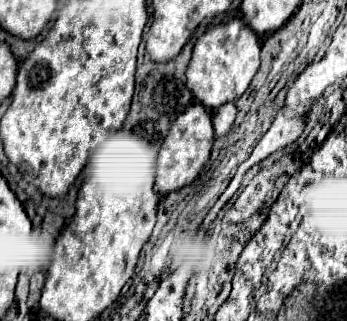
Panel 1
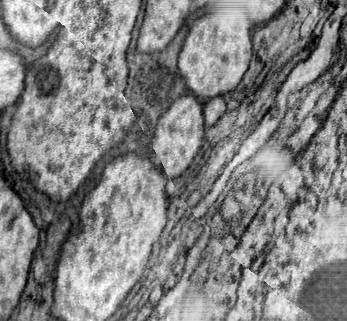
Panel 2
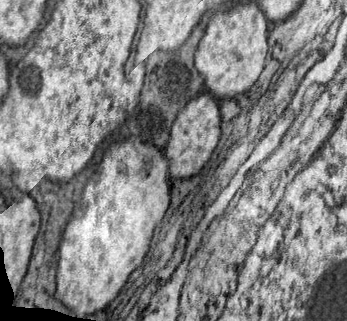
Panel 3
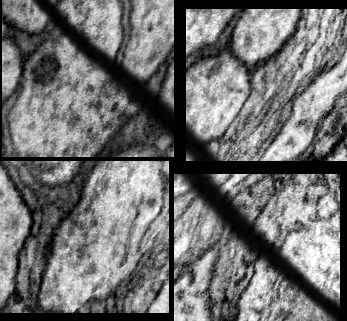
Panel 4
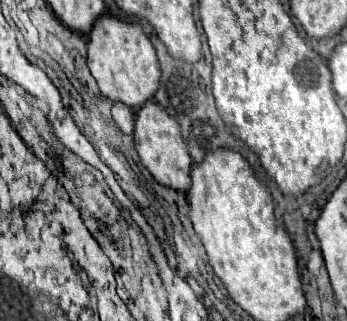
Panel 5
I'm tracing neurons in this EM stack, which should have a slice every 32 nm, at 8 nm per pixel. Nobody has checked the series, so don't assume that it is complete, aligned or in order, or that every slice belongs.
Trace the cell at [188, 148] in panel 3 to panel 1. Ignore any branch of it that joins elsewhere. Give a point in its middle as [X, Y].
[187, 148]

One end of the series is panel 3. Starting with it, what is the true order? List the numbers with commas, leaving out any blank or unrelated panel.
3, 2, 5, 1, 4

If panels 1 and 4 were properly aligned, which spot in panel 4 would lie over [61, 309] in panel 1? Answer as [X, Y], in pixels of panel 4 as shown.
[60, 300]

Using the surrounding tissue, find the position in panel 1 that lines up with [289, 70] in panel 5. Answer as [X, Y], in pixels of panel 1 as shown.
[57, 70]

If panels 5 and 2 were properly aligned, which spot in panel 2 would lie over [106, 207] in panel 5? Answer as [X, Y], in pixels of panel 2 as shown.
[233, 200]

